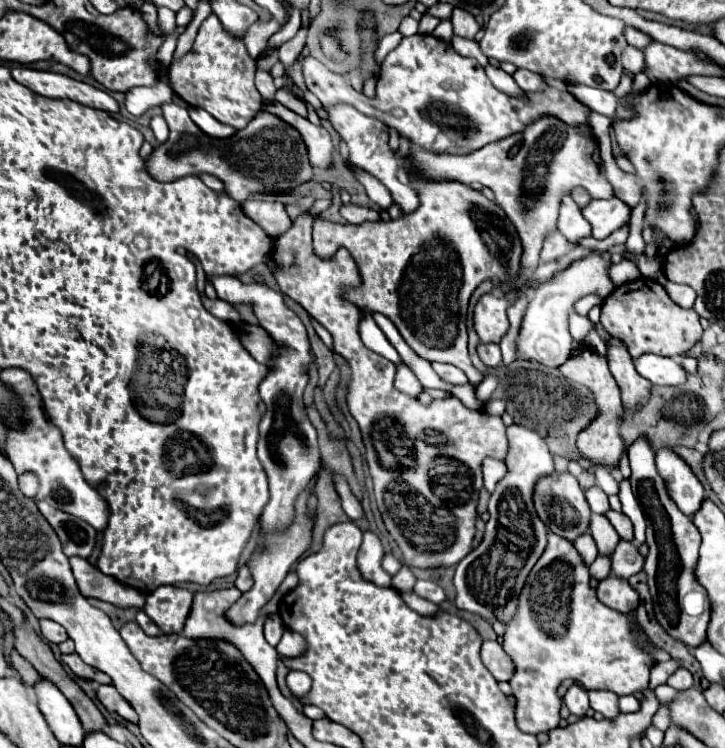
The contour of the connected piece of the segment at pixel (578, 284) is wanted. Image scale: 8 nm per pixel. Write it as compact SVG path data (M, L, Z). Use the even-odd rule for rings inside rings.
M592 250L586 258L574 260L568 268L556 272L548 282L534 288L528 296L530 304L524 314L520 334L518 334L518 358L538 360L550 368L556 368L562 362L566 362L566 358L570 356L570 348L572 348L572 336L570 336L568 322L566 322L570 308L576 300L588 294L596 294L602 300L612 294L616 286L610 280L610 266L612 266L610 254L606 256L600 250Z

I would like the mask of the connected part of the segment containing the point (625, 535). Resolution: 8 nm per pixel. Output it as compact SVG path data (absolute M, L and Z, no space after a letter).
M608 510L606 512L606 518L610 520L610 524L616 528L618 536L622 540L628 540L632 542L634 540L634 532L632 532L632 522L622 514L622 512L614 512L614 510Z

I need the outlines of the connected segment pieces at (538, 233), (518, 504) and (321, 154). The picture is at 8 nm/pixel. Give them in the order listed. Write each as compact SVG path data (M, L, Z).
M540 116L522 132L486 144L468 156L450 156L446 152L434 154L410 144L406 144L400 152L410 154L420 174L430 180L458 180L462 184L480 182L482 186L488 186L496 196L496 204L504 208L520 236L522 274L536 270L542 242L556 230L562 196L570 194L576 186L586 188L592 198L614 196L602 170L600 148L594 134L578 130L578 126L570 126L552 116Z
M512 424L506 428L506 436L510 442L510 454L506 456L508 472L496 484L496 490L490 496L490 518L484 528L484 538L458 562L454 574L456 606L478 614L488 622L500 620L502 624L508 624L516 616L518 596L524 588L526 576L546 548L548 530L534 510L532 494L538 478L554 474L552 454L548 452L546 442L534 430Z
M264 100L262 108L270 110L272 114L278 114L284 122L290 122L290 126L294 126L302 134L306 146L310 148L312 166L322 168L322 170L328 170L332 166L334 144L332 144L330 134L322 126L314 126L308 118L302 118L302 116L294 114L292 110L288 110L286 106L282 106L276 100Z

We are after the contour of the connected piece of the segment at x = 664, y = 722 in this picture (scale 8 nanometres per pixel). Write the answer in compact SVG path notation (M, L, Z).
M661 703L658 711L652 718L652 724L663 732L665 732L670 726L670 718L668 712L669 709L666 704Z

